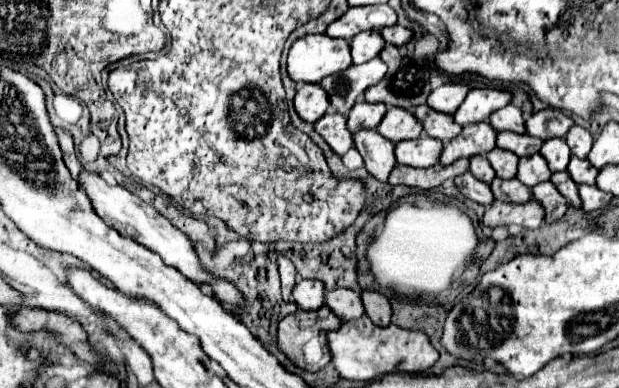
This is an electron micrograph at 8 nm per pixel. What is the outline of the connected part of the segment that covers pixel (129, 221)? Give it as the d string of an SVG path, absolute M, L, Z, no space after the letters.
M82 170L80 178L78 178L78 186L80 190L84 190L84 194L90 198L92 208L96 210L96 214L108 224L112 226L116 232L120 232L124 238L132 238L138 244L142 244L144 248L156 252L164 262L168 262L168 266L174 266L176 270L180 270L186 278L190 278L196 284L208 284L212 288L212 292L216 294L216 298L220 298L224 304L234 304L234 306L244 306L244 298L238 292L238 288L230 282L224 282L220 278L212 278L202 266L200 260L192 248L192 242L188 240L186 234L182 234L180 230L176 230L176 226L166 220L164 216L160 216L152 206L148 206L144 200L140 200L138 196L134 196L132 192L128 192L124 186L116 184L110 186L106 184L106 180L100 178L100 174L92 172L92 170Z

